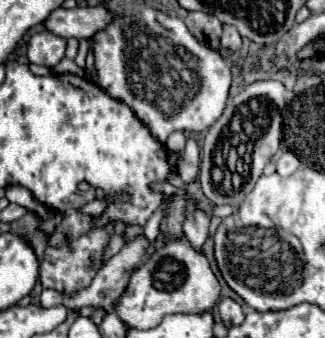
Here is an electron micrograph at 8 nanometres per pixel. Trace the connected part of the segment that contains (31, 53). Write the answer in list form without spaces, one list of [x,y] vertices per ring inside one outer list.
[[[48,31],[32,35],[28,43],[28,59],[30,63],[44,65],[44,67],[54,67],[64,59],[66,53],[66,39],[56,37]]]

